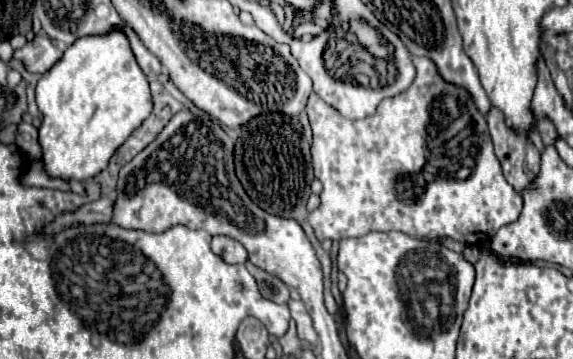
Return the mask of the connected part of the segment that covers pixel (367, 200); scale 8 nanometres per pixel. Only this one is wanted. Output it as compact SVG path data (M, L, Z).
M412 56L412 62L416 66L414 82L394 98L384 98L374 116L364 120L348 120L316 94L310 96L306 112L314 132L312 166L314 176L322 182L324 190L320 194L322 204L310 212L308 222L320 242L324 238L356 238L374 230L400 230L418 240L440 242L452 238L466 244L484 244L490 242L498 228L518 220L522 198L504 180L500 162L494 156L484 114L478 112L464 88L448 84L438 76L432 60Z

